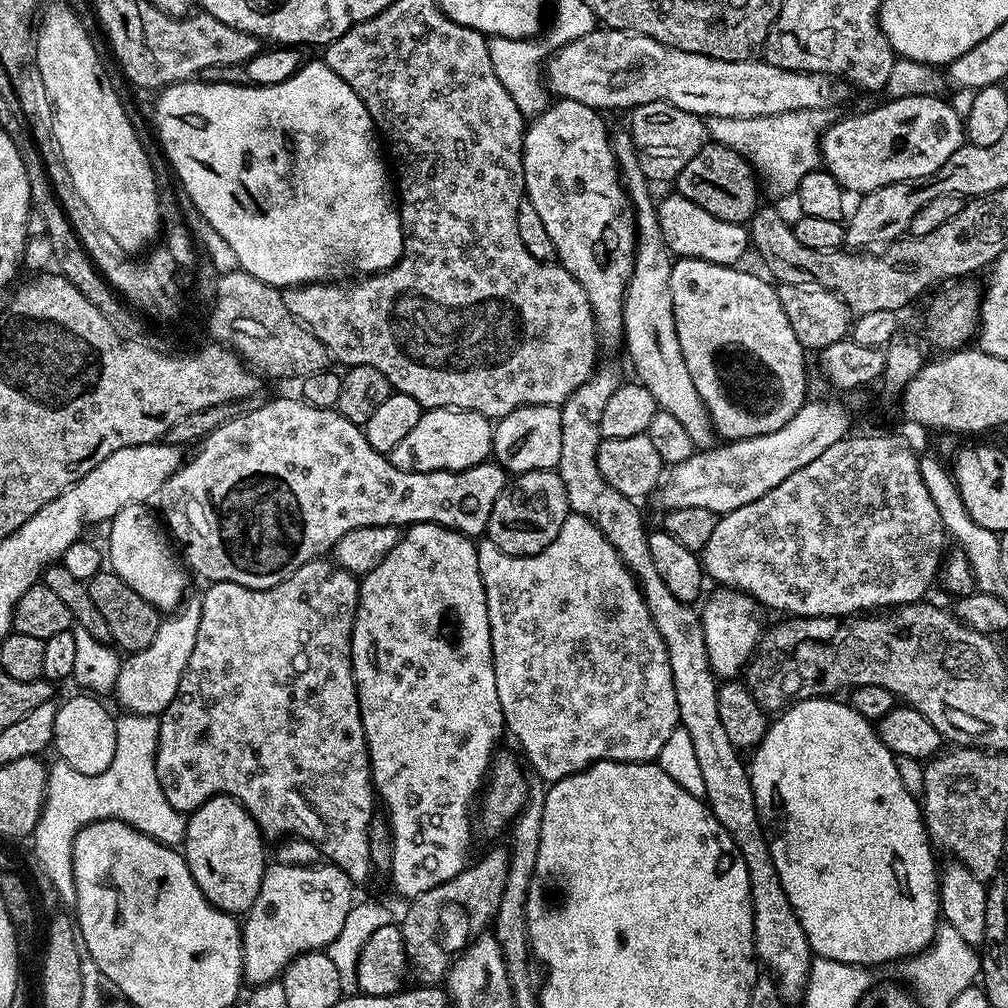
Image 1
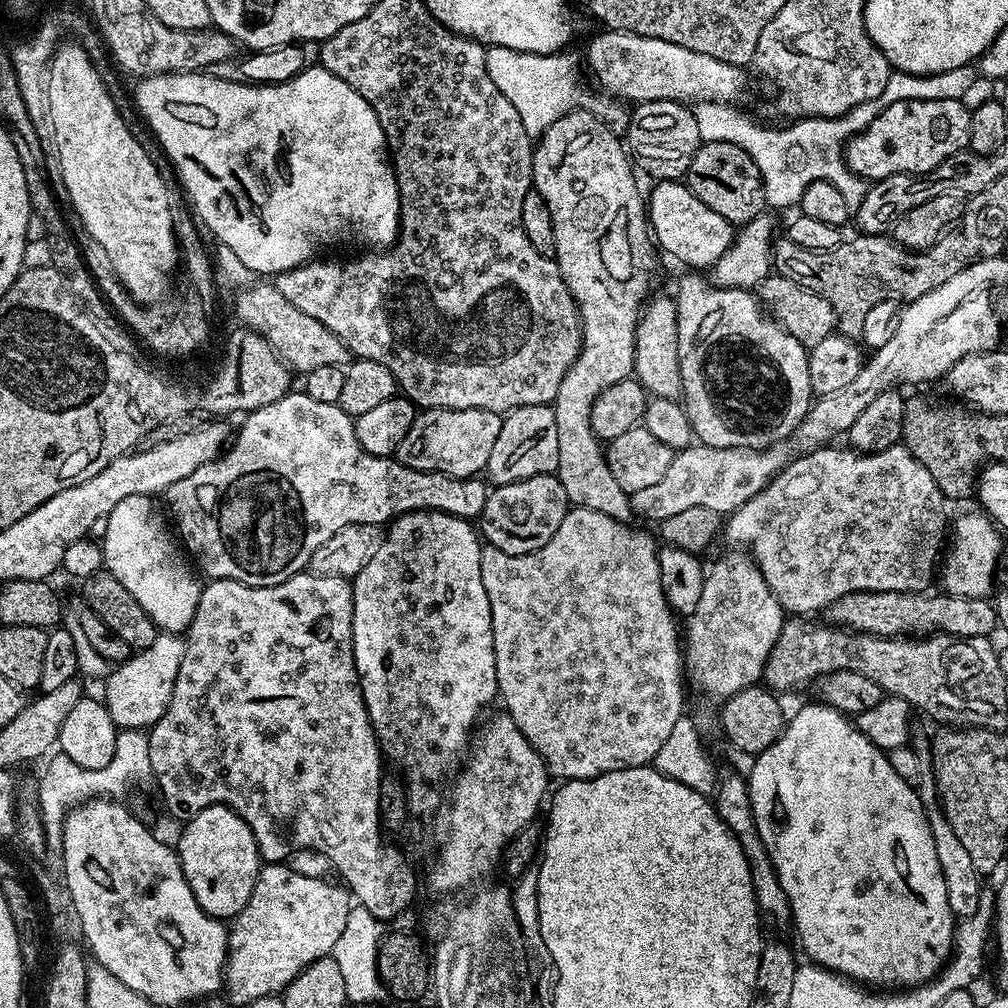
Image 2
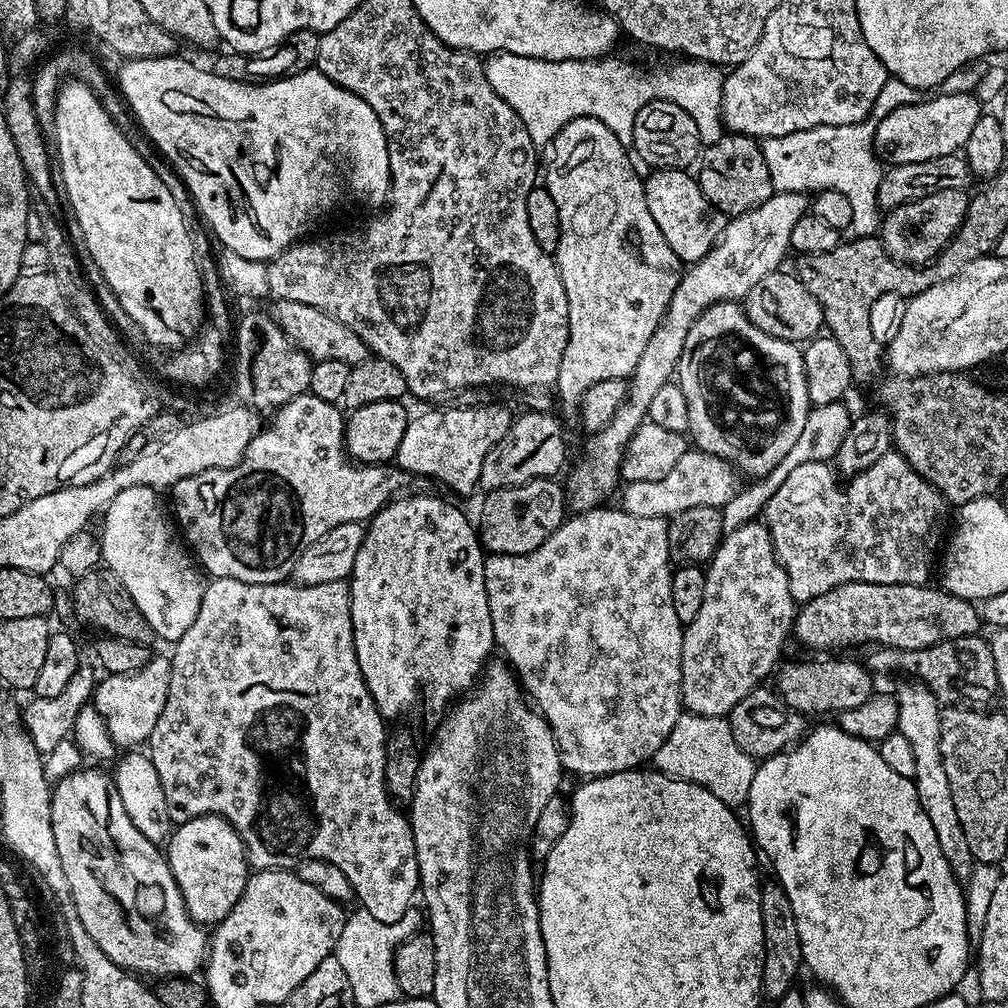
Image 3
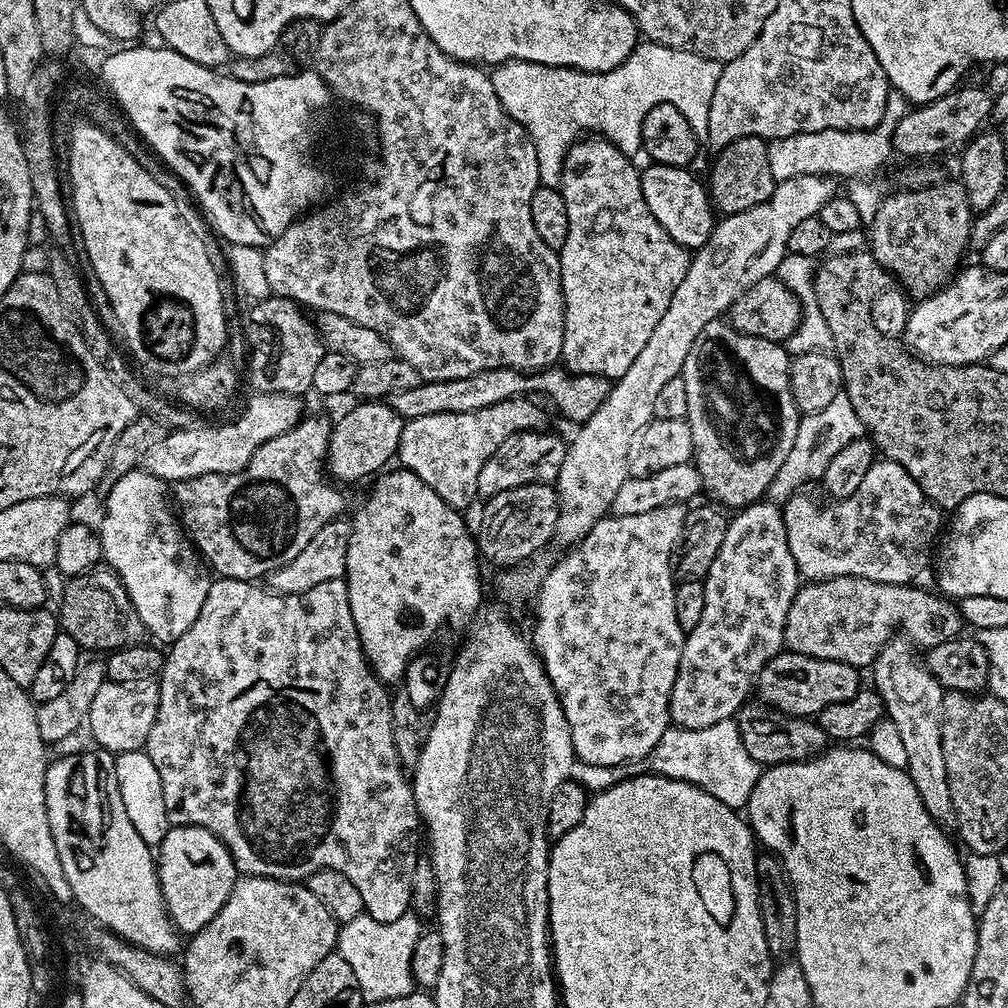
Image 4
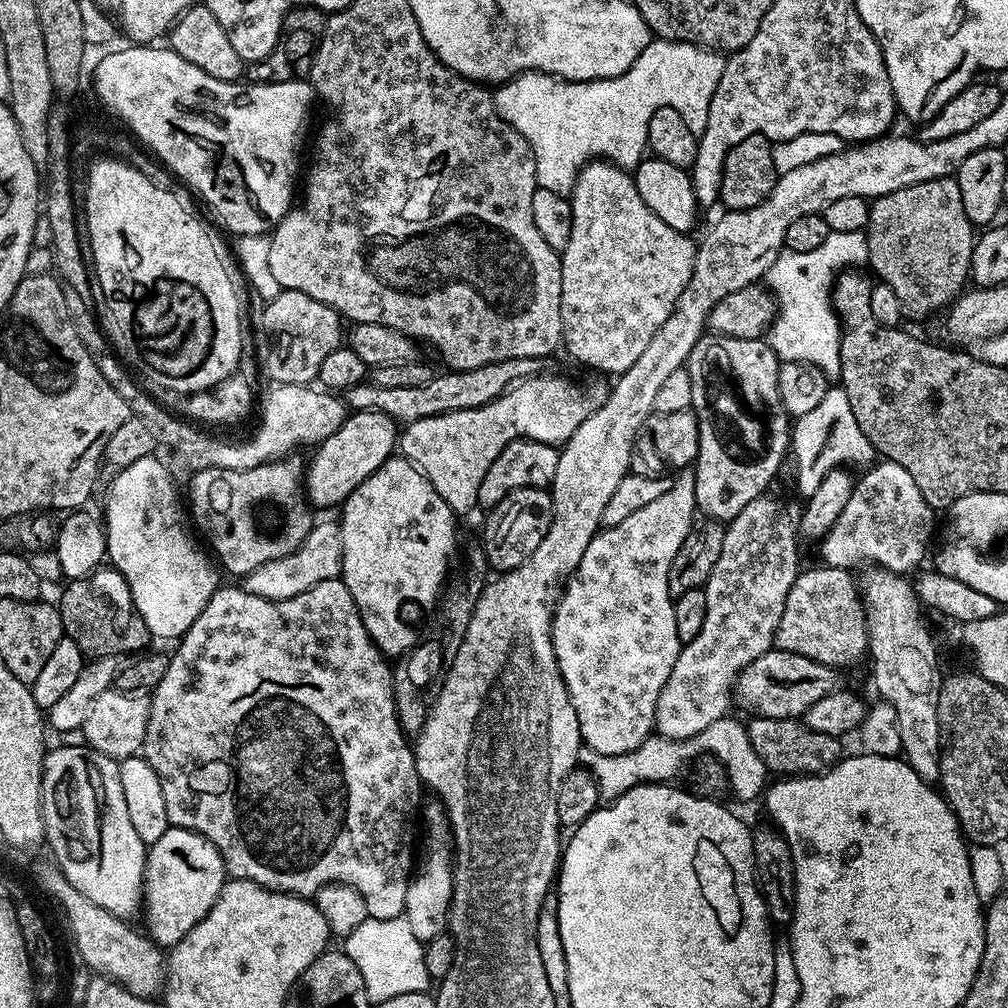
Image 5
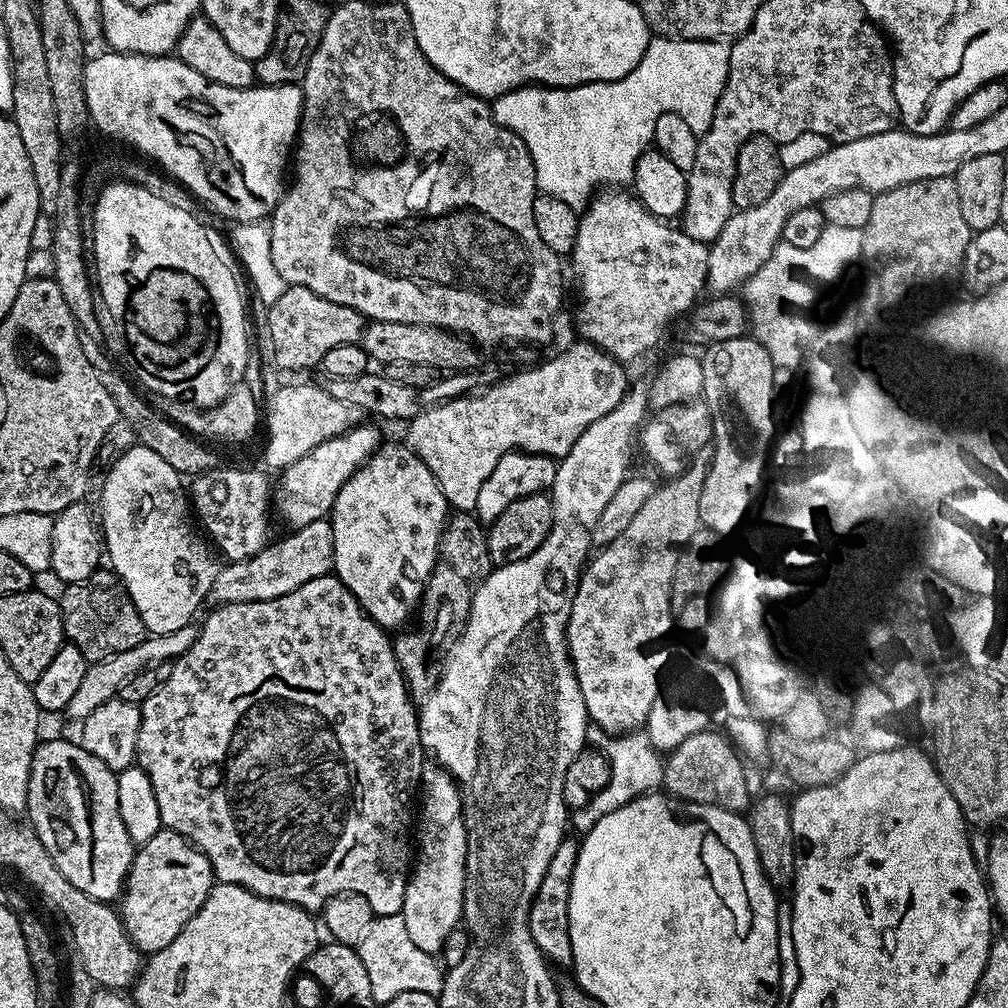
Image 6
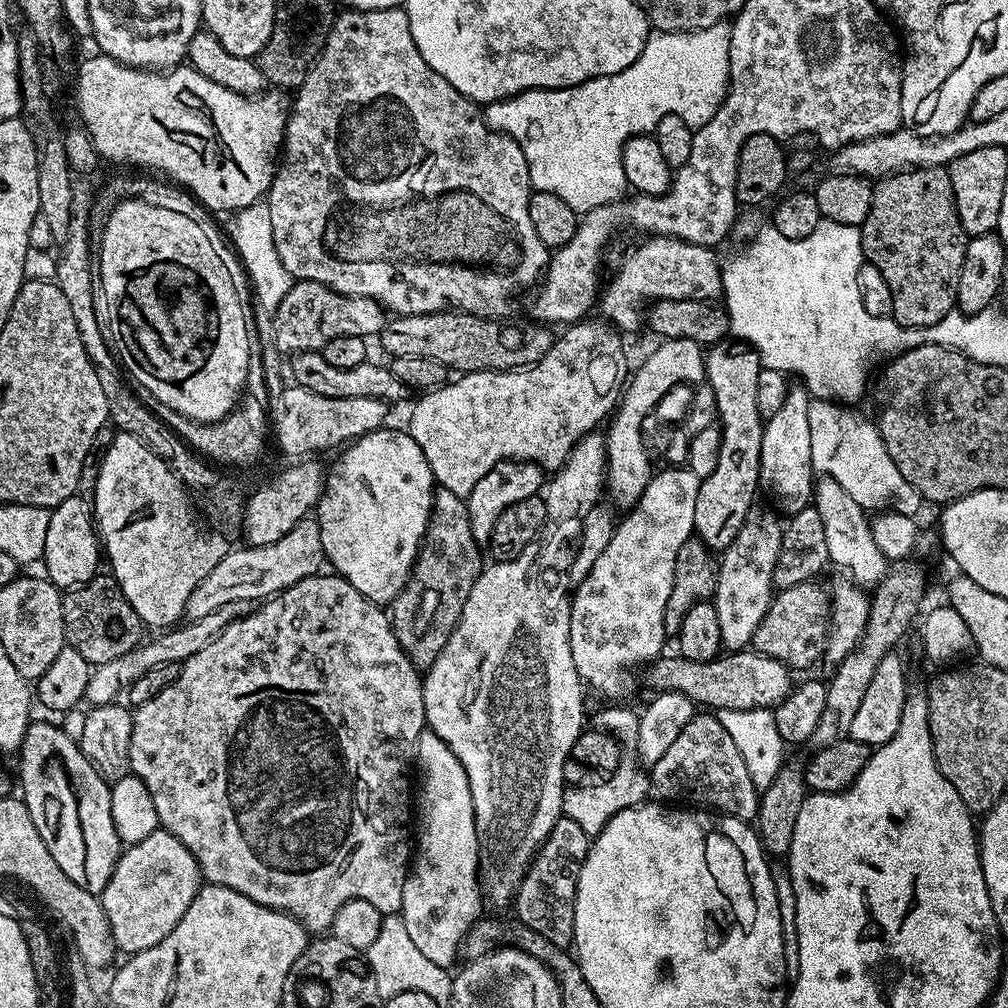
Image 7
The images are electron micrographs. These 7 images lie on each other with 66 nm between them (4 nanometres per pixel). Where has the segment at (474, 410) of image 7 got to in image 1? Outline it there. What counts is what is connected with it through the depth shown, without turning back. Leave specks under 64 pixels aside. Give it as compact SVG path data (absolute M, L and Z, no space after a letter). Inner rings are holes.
M430 408L421 411L418 423L392 452L387 453L391 464L398 466L398 470L407 472L457 472L466 470L470 466L485 463L492 456L492 430L494 424L487 416L480 412L472 412L469 408Z

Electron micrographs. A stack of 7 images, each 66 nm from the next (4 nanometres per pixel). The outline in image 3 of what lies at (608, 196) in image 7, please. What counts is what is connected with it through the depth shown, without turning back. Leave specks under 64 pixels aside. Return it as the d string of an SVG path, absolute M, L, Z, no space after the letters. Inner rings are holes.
M498 52L489 55L484 60L484 69L486 70L486 82L494 86L494 94L502 98L522 118L526 130L530 130L530 138L537 146L551 145L553 135L561 132L566 125L574 118L583 116L593 116L598 118L611 132L628 146L632 143L634 134L634 118L638 118L638 110L642 106L649 104L651 100L657 97L665 100L672 100L686 114L694 118L698 126L701 145L707 146L714 141L719 140L725 135L726 129L723 120L720 118L722 110L722 86L724 85L725 73L717 65L705 64L703 62L680 62L677 68L668 68L665 72L660 72L657 76L651 76L650 73L640 73L638 69L628 64L604 64L603 59L594 60L539 60L529 56L519 56L509 52Z

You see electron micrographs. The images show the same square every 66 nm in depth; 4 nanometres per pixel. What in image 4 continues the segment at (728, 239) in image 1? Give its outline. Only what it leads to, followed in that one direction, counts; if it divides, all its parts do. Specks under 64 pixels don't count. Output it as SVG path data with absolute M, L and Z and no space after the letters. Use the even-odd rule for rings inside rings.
M649 163L641 171L642 198L646 198L646 206L650 206L650 214L658 218L658 226L674 238L684 248L695 250L701 248L710 238L714 227L712 212L714 205L708 195L707 187L688 168L666 166L665 164Z

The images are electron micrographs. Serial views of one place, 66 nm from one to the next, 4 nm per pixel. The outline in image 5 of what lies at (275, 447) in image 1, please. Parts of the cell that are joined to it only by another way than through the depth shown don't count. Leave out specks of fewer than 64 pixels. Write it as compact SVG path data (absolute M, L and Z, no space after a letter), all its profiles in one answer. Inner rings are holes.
M289 454L278 460L269 460L262 466L254 466L254 470L241 472L221 468L201 468L193 471L192 481L188 484L188 496L186 492L190 520L194 528L196 523L195 531L201 537L204 535L208 539L207 547L225 573L233 572L237 578L247 576L258 566L274 562L274 558L282 558L296 550L306 538L308 531L312 529L314 512L306 499L304 485L306 464L303 459L300 461L296 456L299 455Z

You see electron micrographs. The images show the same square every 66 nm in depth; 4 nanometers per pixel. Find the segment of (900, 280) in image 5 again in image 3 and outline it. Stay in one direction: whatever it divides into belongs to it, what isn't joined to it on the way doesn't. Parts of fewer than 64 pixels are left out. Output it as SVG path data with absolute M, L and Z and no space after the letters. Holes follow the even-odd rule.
M959 188L938 190L934 194L926 194L926 198L906 202L902 206L891 209L881 219L878 239L899 264L923 266L935 260L952 241L952 237L956 235L956 231L966 218L969 199L969 193Z

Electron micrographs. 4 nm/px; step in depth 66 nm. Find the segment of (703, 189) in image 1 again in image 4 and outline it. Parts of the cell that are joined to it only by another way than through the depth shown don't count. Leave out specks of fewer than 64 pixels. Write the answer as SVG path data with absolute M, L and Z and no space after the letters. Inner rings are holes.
M747 136L730 142L715 153L712 173L706 176L708 195L724 216L733 216L742 210L750 210L766 202L774 194L777 186L775 174L770 170L769 141L760 136Z

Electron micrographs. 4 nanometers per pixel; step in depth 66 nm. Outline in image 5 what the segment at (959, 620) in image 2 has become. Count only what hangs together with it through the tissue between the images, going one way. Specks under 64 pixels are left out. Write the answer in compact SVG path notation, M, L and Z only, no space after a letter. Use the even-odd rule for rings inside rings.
M818 564L816 568L805 570L797 573L795 582L791 584L790 593L786 596L782 618L779 619L778 629L775 630L773 647L780 652L800 654L811 661L821 662L837 670L842 670L848 660L856 664L860 659L865 659L869 655L867 618L857 577L849 569L825 564Z

